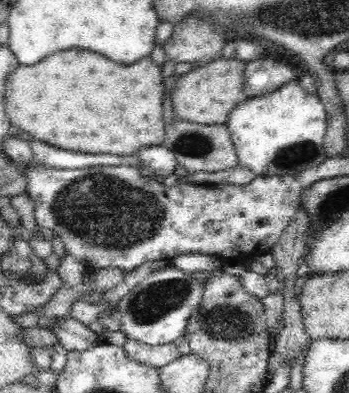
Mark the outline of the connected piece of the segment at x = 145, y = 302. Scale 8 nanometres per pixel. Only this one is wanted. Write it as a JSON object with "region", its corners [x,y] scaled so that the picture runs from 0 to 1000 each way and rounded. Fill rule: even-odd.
{"region":[[[476,677],[464,687],[430,695],[335,768],[344,842],[364,863],[393,865],[424,880],[453,880],[510,865],[530,852],[536,809],[570,784],[582,733],[585,720],[536,705],[504,679]]]}

